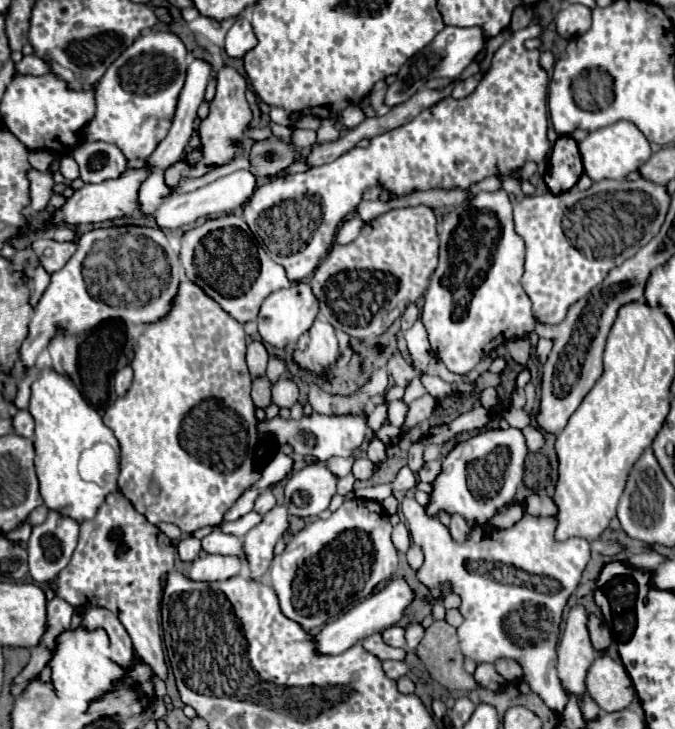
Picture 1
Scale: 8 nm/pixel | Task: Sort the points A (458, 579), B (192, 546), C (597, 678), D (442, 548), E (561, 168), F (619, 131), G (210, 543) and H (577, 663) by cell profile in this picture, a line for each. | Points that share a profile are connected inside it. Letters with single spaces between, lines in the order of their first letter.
A D
B
C
E
F
G
H

